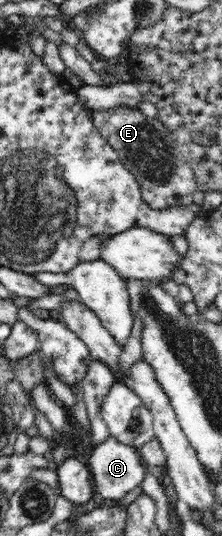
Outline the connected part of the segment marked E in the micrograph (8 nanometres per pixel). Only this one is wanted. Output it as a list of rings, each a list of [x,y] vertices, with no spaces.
[[[121,107],[93,114],[95,128],[115,150],[124,168],[134,175],[141,190],[141,199],[153,210],[181,207],[193,203],[193,193],[198,190],[194,173],[167,128],[158,121],[148,119],[140,110]]]

